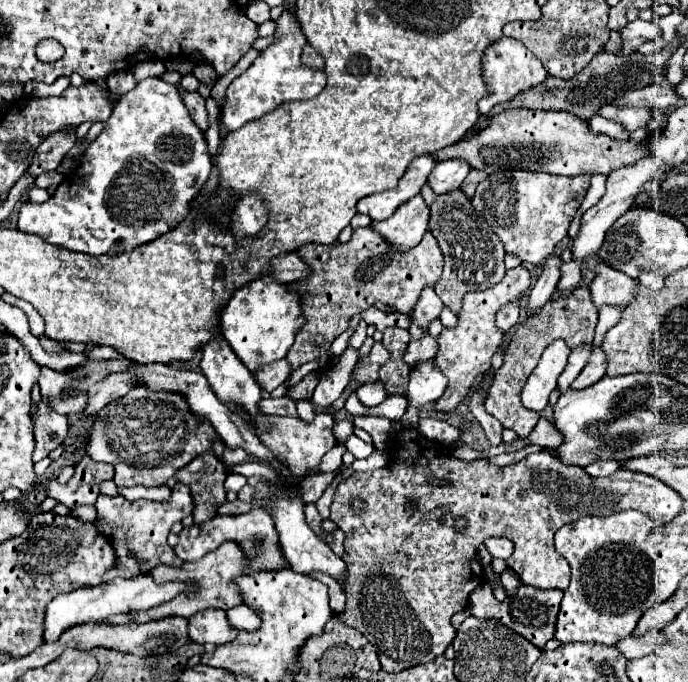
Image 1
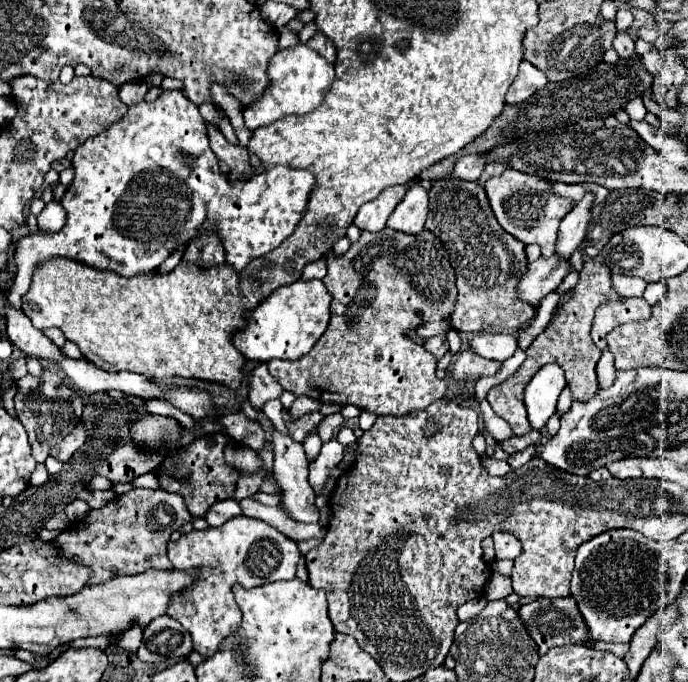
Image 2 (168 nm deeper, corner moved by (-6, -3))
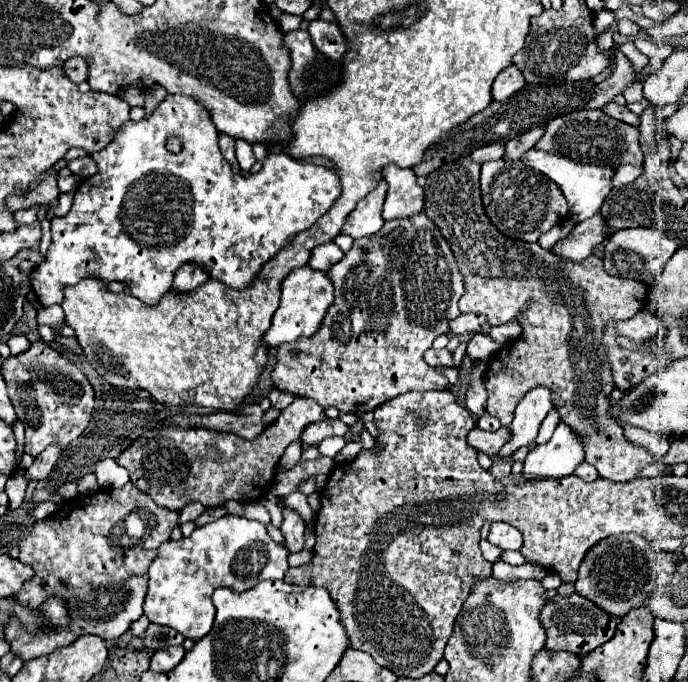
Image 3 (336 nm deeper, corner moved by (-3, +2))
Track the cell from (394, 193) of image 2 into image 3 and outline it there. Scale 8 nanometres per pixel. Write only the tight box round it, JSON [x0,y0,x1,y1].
[342,180,386,238]

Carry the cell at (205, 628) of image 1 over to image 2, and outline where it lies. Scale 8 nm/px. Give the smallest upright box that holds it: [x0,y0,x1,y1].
[167,515,301,657]

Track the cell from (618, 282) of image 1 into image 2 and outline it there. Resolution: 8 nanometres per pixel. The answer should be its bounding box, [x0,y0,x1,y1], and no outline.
[591,297,651,349]

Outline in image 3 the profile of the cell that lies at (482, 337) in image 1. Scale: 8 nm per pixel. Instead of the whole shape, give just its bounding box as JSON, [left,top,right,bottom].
[552,214,610,260]

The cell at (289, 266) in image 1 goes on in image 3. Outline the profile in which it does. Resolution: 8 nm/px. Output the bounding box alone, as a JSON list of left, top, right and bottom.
[308,242,344,272]

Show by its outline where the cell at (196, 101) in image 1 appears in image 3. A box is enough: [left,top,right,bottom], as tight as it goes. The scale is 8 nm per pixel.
[174,264,208,294]

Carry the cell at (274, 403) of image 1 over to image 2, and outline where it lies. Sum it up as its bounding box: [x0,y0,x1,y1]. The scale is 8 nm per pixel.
[283,409,323,443]

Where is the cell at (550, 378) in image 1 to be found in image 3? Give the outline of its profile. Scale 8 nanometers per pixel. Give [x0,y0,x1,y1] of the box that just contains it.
[496,388,552,458]

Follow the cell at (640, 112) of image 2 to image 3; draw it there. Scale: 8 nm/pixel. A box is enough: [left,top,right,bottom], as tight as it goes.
[622,80,642,102]

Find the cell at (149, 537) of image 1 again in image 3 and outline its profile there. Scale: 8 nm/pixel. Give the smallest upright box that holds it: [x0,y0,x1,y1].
[4,484,178,662]

